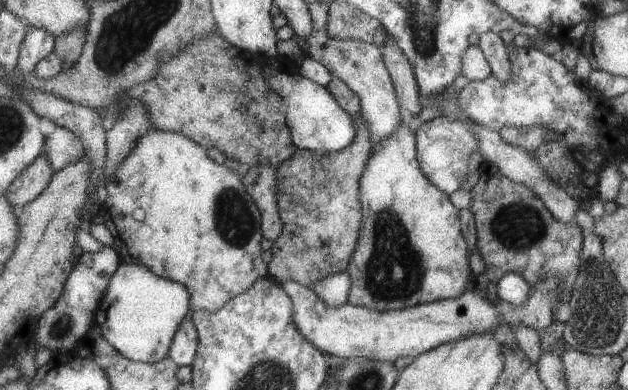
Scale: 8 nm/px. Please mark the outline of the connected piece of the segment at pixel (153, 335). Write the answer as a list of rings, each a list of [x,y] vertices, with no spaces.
[[[125,264],[116,270],[107,294],[96,314],[96,321],[110,344],[126,358],[156,363],[169,356],[182,322],[191,317],[188,286],[156,276],[144,264]]]

